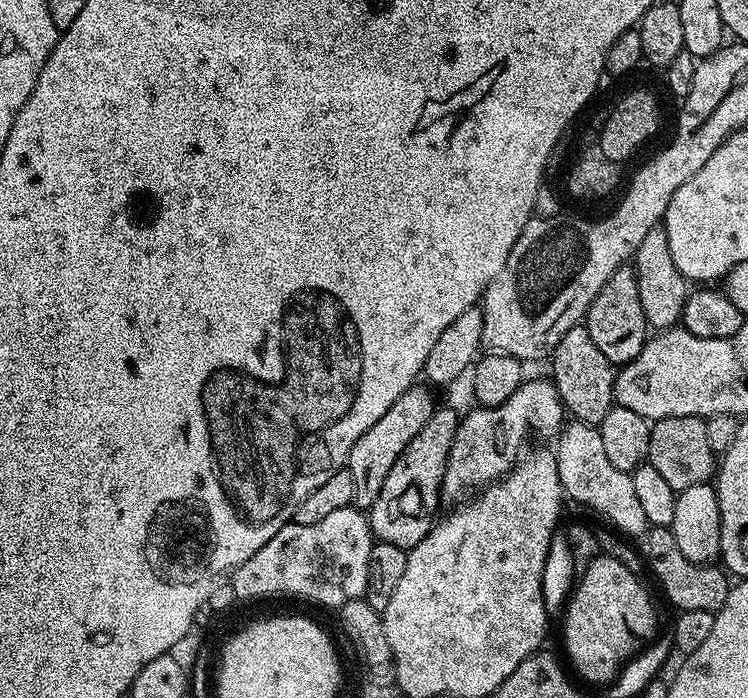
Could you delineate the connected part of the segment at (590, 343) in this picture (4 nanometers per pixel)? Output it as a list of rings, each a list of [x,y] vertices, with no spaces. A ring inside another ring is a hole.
[[[583,323],[574,325],[566,330],[566,334],[562,334],[558,346],[550,354],[551,360],[550,379],[558,390],[565,413],[572,420],[599,426],[614,407],[617,369],[610,362],[610,358],[606,358],[606,354],[602,354],[602,350],[594,346],[594,338],[590,338]]]

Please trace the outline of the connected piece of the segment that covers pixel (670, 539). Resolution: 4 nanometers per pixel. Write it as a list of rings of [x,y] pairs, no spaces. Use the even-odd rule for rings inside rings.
[[[649,527],[642,537],[642,543],[644,543],[644,556],[648,559],[648,564],[652,567],[665,598],[676,607],[676,610],[680,612],[706,610],[716,613],[722,602],[726,602],[730,580],[725,569],[715,563],[690,562],[690,558],[686,558],[686,554],[678,550],[678,541],[674,539],[671,528]]]

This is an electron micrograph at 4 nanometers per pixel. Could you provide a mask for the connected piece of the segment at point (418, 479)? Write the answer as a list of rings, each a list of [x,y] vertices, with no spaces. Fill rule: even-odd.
[[[437,407],[433,416],[423,426],[422,430],[411,438],[409,445],[402,450],[401,456],[390,472],[386,476],[386,480],[382,483],[382,490],[378,493],[378,498],[367,509],[368,525],[372,528],[372,535],[379,542],[390,542],[394,546],[405,550],[418,546],[418,542],[422,542],[422,538],[426,538],[426,534],[431,530],[434,521],[437,519],[436,507],[441,507],[440,499],[440,483],[444,477],[446,470],[446,462],[450,458],[450,446],[454,446],[454,434],[458,430],[461,417],[456,416],[456,412],[452,408]]]

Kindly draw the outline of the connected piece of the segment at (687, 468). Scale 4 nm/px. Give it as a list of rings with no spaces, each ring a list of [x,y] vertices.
[[[683,416],[655,421],[650,427],[647,463],[652,464],[678,494],[682,490],[690,490],[690,486],[709,483],[718,471],[718,456],[712,452],[707,438],[707,419],[703,416]]]

